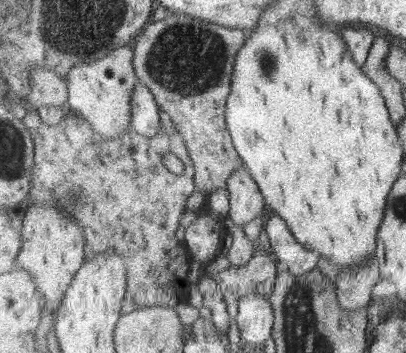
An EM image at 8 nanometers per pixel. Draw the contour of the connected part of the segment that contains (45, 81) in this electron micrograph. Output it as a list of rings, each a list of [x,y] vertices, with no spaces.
[[[35,67],[30,75],[32,91],[25,101],[31,106],[54,106],[68,108],[69,85],[62,76],[51,71],[50,67]]]

